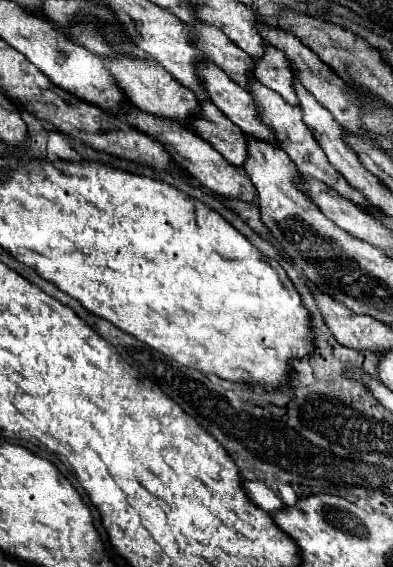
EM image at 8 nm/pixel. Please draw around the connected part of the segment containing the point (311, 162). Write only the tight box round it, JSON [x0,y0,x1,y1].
[254,80,366,204]

